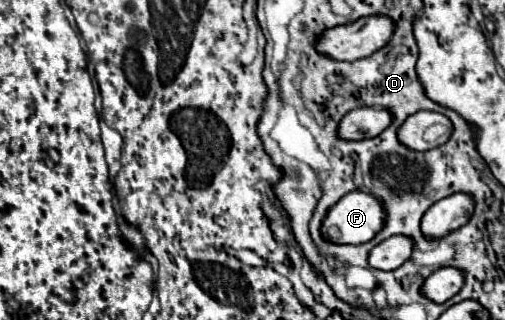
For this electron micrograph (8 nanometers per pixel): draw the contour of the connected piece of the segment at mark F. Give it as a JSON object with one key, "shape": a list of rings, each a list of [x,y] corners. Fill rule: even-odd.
{"shape":[[[353,191],[335,203],[321,223],[321,237],[339,245],[371,241],[383,227],[383,205],[365,191]]]}

